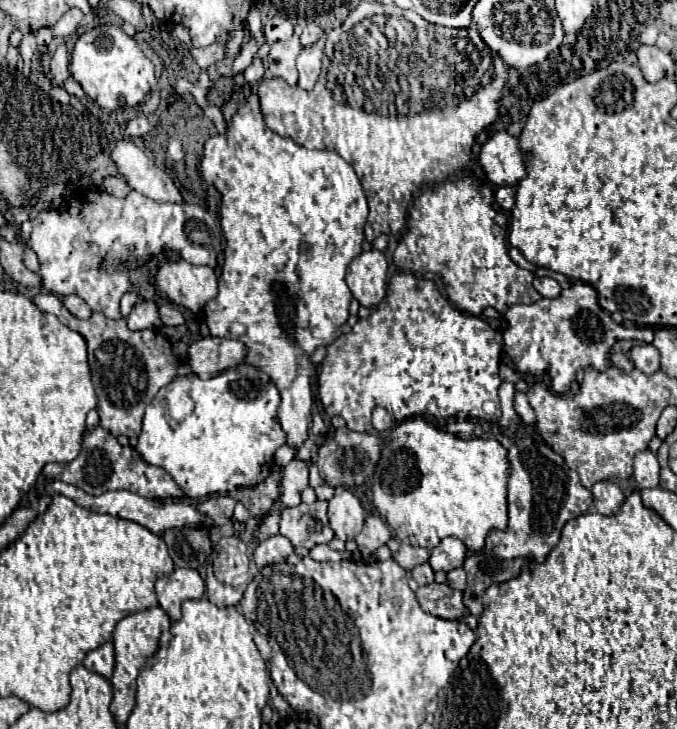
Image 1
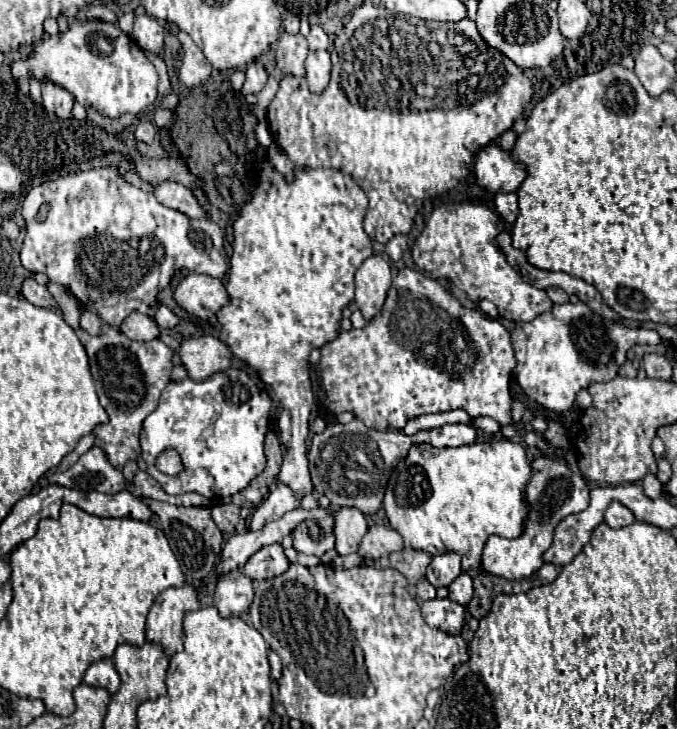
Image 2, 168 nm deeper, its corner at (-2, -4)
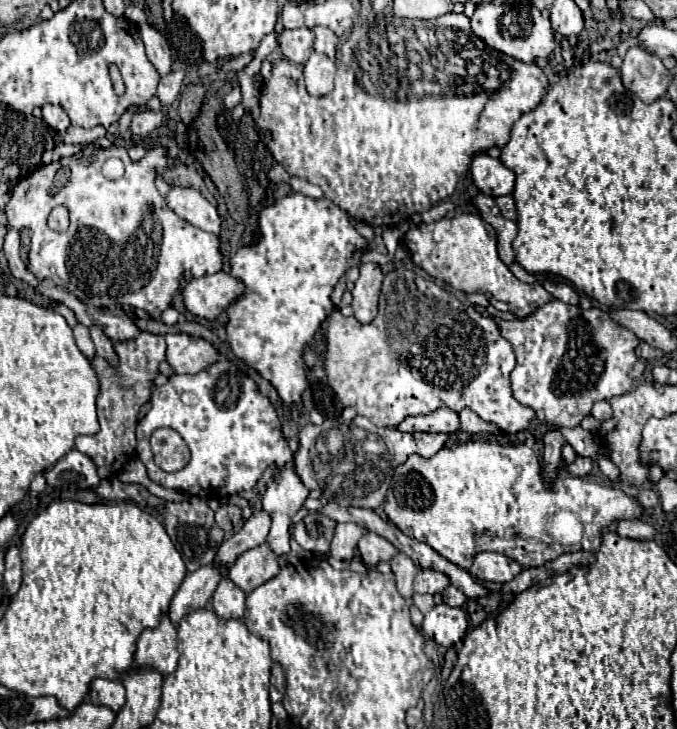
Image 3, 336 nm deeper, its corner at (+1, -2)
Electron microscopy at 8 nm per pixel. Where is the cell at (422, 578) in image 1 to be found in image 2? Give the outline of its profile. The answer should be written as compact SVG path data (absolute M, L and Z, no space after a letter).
M421 579L421 581L417 583L417 595L419 595L423 601L435 599L435 587L433 587L427 579Z

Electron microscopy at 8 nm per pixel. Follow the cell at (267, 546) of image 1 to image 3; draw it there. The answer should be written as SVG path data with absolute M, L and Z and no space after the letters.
M264 543L242 553L230 567L228 579L234 581L244 593L250 593L258 585L272 579L278 571L280 571L278 557L268 547L268 543Z

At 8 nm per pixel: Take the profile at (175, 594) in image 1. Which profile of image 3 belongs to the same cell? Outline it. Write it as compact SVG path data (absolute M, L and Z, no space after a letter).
M162 613L160 623L144 629L138 639L134 665L154 665L162 675L172 673L178 663L178 635L168 613Z

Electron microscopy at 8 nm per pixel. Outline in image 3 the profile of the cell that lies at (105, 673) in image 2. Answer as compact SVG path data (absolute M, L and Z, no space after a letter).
M94 679L90 683L88 699L96 705L106 705L112 711L118 711L124 701L124 689L118 679Z

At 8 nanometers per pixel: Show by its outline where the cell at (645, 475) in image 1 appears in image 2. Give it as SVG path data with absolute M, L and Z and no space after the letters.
M647 475L645 479L643 479L643 491L645 491L645 495L649 497L649 499L659 499L661 497L661 483L659 483L659 479L655 477L655 475Z

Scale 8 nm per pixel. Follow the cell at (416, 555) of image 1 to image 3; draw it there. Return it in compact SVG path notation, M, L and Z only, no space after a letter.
M398 553L392 561L392 573L396 575L396 587L400 591L402 597L412 597L414 589L412 589L412 581L416 577L416 573L420 571L420 567L406 555L406 553Z

